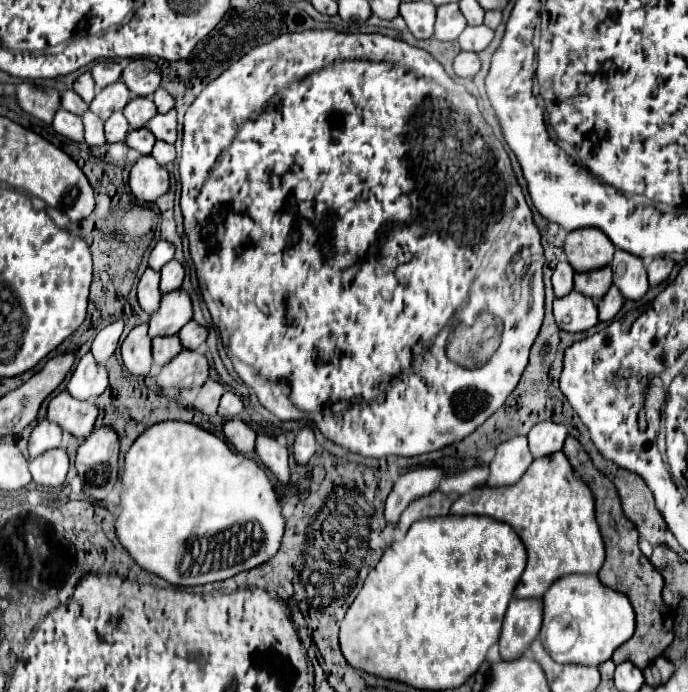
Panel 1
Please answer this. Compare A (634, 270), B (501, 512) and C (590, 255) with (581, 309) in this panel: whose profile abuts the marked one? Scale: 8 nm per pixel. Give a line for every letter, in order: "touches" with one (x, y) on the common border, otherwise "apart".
A: apart
B: apart
C: apart

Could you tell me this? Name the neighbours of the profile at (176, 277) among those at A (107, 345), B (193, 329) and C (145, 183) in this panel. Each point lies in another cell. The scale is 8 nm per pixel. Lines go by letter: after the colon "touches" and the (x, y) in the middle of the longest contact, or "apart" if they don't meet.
A: apart
B: apart
C: apart

